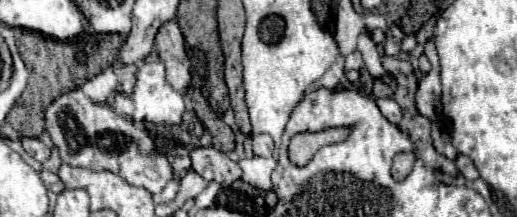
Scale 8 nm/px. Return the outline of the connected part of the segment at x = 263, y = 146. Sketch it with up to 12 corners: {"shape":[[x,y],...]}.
{"shape":[[270,134],[252,138],[256,156],[272,156],[274,140]]}

